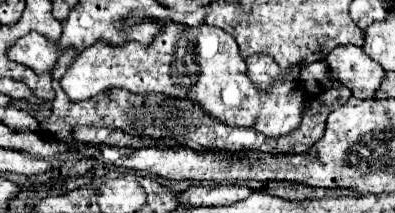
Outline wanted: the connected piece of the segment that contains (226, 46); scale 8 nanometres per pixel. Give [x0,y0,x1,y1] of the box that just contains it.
[59,24,305,138]

